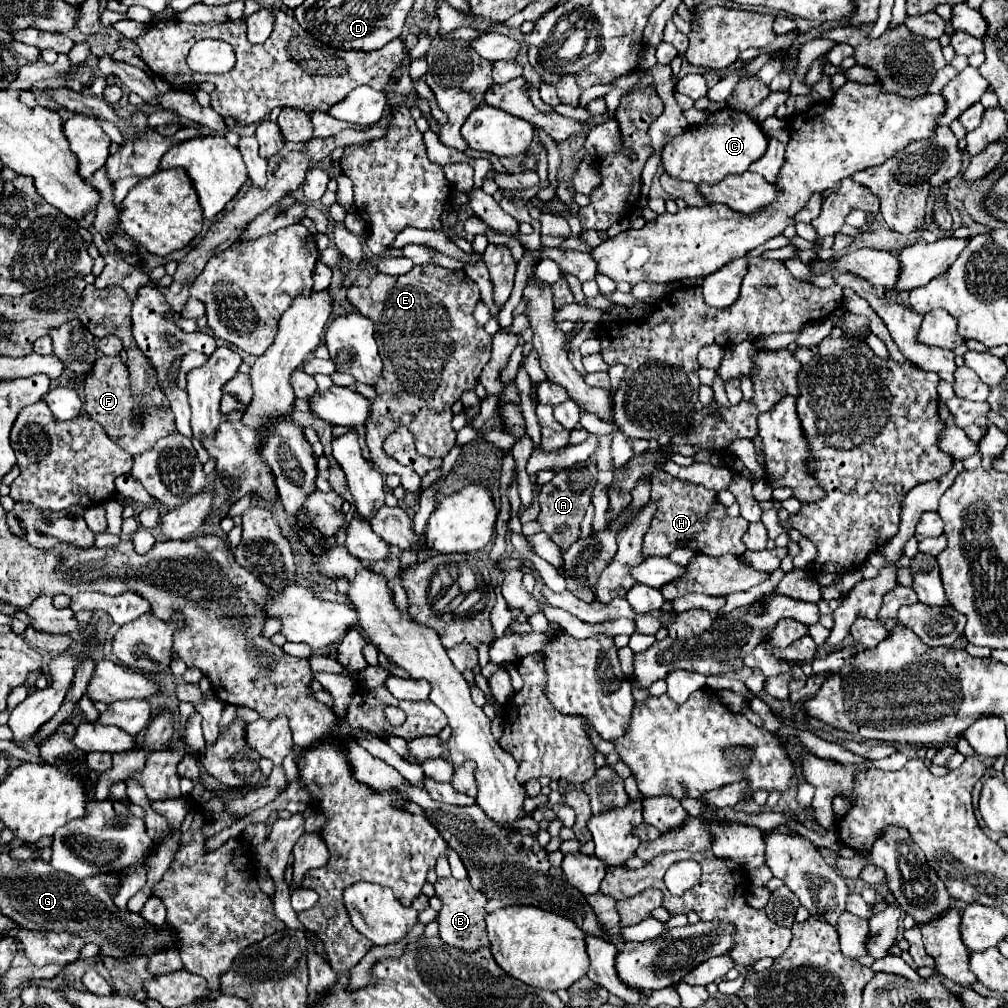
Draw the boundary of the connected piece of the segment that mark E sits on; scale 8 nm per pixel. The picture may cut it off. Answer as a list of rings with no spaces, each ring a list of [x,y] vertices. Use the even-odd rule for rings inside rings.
[[[414,266],[408,274],[386,276],[386,274],[360,274],[348,288],[348,300],[360,310],[362,316],[374,322],[376,342],[380,358],[384,362],[382,378],[376,382],[378,398],[372,402],[372,418],[368,418],[366,438],[386,438],[400,426],[408,428],[416,440],[416,452],[422,456],[444,458],[440,450],[440,438],[456,438],[456,430],[450,426],[452,404],[462,396],[464,390],[476,386],[482,368],[490,360],[492,338],[486,330],[480,330],[472,322],[474,296],[480,296],[478,286],[464,274],[442,266]]]

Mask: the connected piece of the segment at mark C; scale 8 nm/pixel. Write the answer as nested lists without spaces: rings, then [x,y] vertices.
[[[744,112],[716,114],[708,118],[704,124],[690,126],[682,136],[672,138],[662,152],[662,166],[674,180],[686,182],[710,182],[716,184],[728,174],[744,174],[752,162],[756,162],[768,148],[768,138],[762,128],[750,120]]]

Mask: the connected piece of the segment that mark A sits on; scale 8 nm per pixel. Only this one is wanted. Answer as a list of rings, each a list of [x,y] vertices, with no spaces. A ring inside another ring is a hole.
[[[594,460],[582,462],[582,464],[574,464],[566,470],[560,470],[548,484],[544,484],[540,488],[540,516],[538,522],[542,524],[542,530],[562,548],[568,550],[568,546],[572,546],[578,540],[580,534],[580,522],[584,518],[586,508],[590,506],[592,494],[594,494],[594,486],[598,482],[598,468],[594,464]]]

